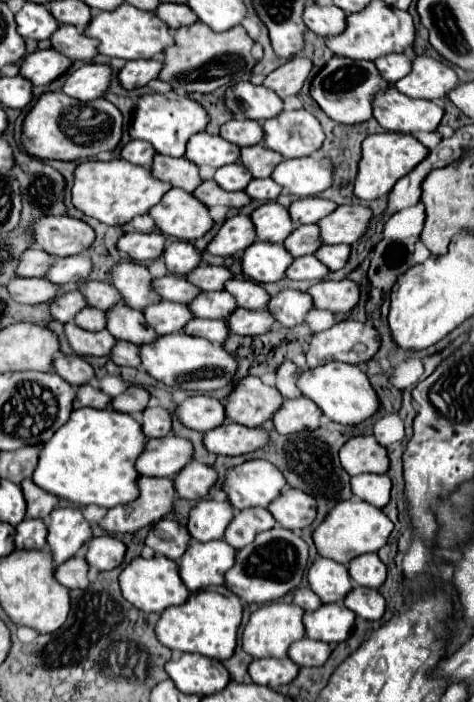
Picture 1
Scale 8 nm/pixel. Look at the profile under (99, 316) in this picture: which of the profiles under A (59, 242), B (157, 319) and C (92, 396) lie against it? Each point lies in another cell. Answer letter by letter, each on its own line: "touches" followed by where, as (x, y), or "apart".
A: apart
B: apart
C: apart

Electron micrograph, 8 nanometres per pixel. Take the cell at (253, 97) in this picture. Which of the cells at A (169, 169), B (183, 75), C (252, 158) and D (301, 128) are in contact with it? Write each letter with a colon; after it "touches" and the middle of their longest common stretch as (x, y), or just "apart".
A: apart
B: touches (238, 81)
C: apart
D: touches (273, 116)

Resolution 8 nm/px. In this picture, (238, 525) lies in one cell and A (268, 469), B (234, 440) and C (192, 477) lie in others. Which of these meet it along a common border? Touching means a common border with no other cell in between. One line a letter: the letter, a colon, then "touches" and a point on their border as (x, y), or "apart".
A: touches (252, 507)
B: apart
C: apart

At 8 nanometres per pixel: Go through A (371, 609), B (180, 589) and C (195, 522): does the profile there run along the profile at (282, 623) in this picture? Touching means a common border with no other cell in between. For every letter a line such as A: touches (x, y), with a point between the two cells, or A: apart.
A: apart
B: apart
C: apart

